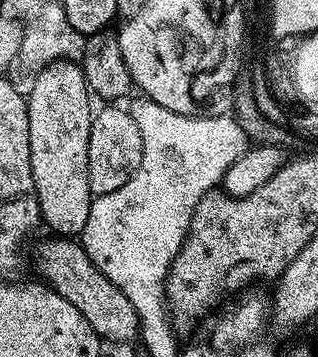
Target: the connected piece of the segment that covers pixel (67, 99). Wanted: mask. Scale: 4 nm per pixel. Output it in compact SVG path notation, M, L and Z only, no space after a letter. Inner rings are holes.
M68 61L47 64L27 97L31 172L41 220L57 236L80 236L95 197L87 180L87 144L95 113L94 107L89 107L89 98L84 72L78 63Z

